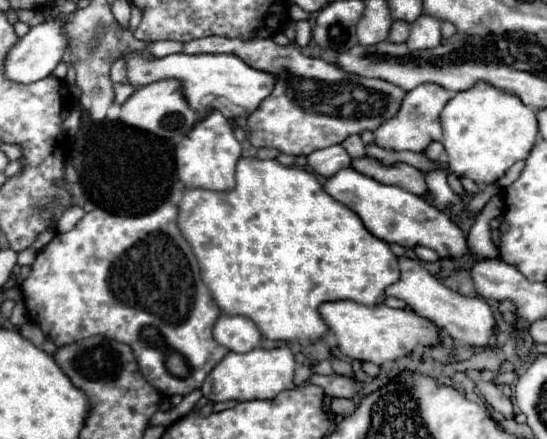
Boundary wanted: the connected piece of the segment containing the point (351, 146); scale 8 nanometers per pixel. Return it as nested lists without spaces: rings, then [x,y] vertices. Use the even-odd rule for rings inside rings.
[[[349,135],[341,145],[345,147],[345,151],[347,151],[351,157],[363,157],[363,155],[365,155],[365,145],[363,145],[363,141],[359,139],[359,135]]]

